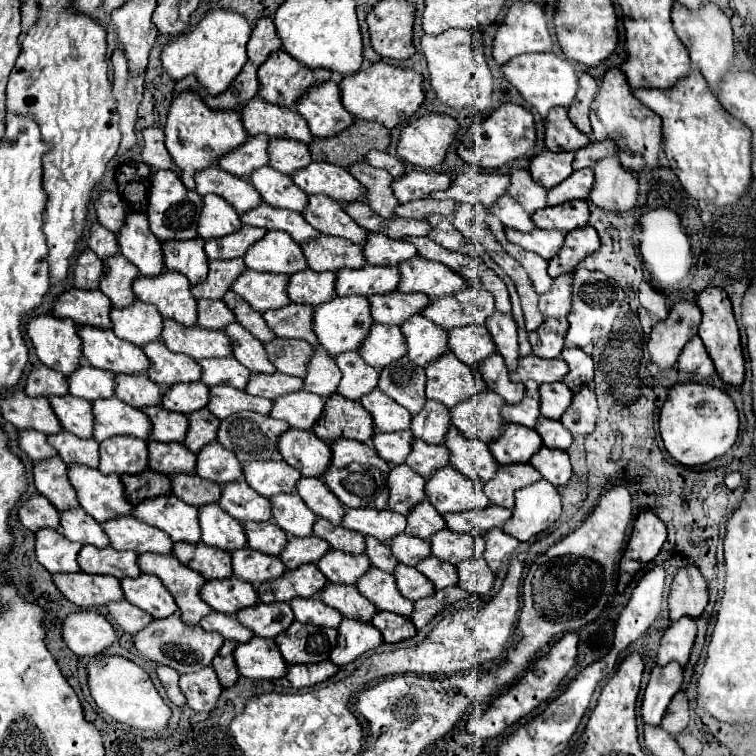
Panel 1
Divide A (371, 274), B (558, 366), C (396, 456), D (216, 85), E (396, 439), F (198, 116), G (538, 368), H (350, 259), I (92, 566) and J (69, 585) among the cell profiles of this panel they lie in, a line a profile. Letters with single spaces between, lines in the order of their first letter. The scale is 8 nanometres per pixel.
A
B G
C E
D
F
H
I
J

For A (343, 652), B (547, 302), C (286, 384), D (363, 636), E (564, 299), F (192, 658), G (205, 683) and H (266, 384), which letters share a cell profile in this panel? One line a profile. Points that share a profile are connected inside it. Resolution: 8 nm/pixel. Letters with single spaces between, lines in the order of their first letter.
A D
B E
C H
F
G

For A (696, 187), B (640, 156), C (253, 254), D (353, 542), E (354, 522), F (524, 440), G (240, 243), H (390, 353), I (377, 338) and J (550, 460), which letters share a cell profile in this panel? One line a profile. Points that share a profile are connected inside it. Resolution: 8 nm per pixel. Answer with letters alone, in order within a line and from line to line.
A
B
C
D
E
F
G
H I
J

